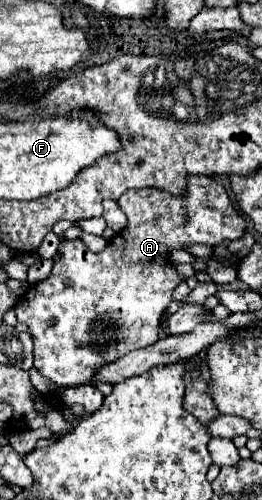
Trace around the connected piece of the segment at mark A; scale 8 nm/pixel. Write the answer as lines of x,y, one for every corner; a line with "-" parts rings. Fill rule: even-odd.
194,177
188,185
188,197
168,197
158,189
128,191
118,199
120,209
128,215
128,225
116,233
104,251
90,251
80,239
64,239
60,243
60,259
48,279
42,279
26,289
16,303
20,323
26,323
34,337
34,367
58,387
88,385
98,369
118,361
132,349
144,349
160,339
160,321
166,307
172,303
172,291
184,277
176,271
170,255
188,245
222,245
224,241
238,241
246,231
246,219
238,215
226,189
212,177

